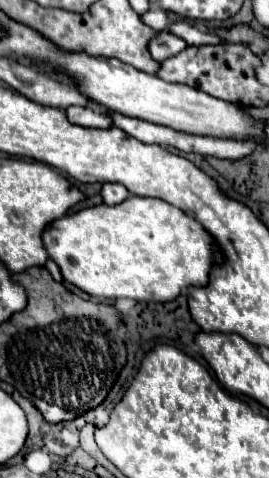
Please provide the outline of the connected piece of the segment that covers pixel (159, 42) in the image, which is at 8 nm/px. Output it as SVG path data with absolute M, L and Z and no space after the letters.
M164 30L164 32L156 34L156 36L150 40L148 50L150 50L152 58L154 58L156 62L160 62L160 60L170 58L172 54L182 52L186 46L188 46L188 44L186 44L182 38L178 38L178 36L174 36L174 34L170 34L168 30Z

